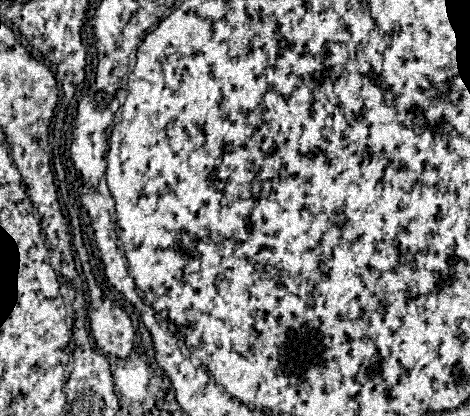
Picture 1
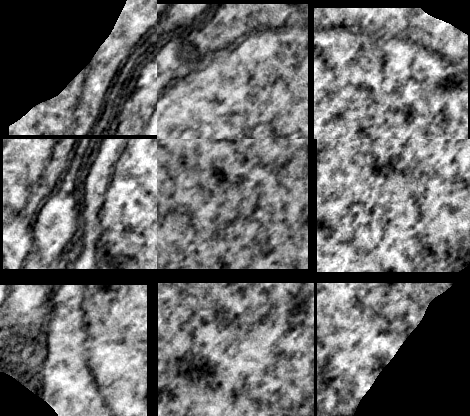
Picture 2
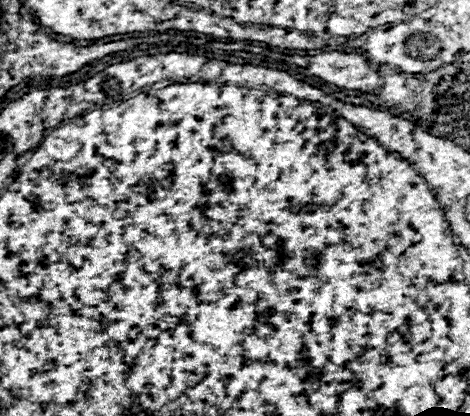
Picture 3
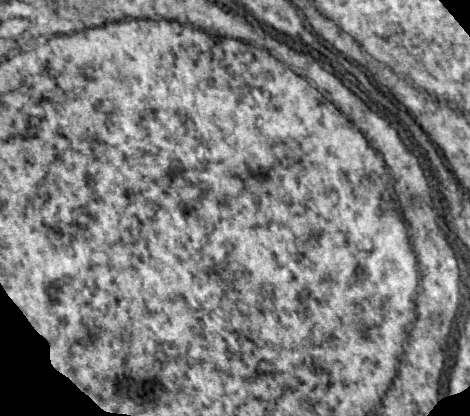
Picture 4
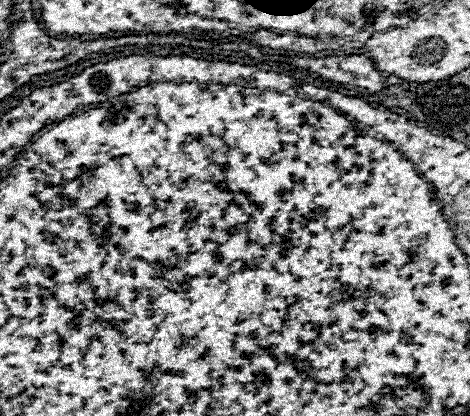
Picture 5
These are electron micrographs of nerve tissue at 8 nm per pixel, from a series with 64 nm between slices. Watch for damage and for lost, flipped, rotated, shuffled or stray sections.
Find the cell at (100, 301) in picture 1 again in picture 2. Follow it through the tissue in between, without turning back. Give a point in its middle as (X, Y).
(54, 226)

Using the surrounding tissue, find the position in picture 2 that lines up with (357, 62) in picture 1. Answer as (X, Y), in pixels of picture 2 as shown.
(416, 180)

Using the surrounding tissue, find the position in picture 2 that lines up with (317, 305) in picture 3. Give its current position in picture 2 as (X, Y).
(263, 347)

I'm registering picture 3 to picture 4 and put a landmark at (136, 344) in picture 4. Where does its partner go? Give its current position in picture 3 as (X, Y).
(176, 390)

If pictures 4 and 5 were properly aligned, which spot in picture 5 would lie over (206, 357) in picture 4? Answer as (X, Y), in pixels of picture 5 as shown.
(121, 345)

